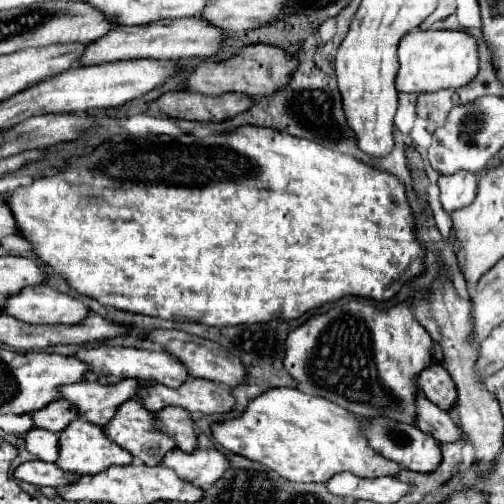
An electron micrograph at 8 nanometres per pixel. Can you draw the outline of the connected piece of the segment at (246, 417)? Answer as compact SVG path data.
M272 387L264 391L248 403L240 417L212 423L210 431L214 441L224 449L258 461L296 483L324 483L342 471L350 471L358 477L396 475L400 471L398 463L382 457L368 445L360 423L350 411L292 387Z

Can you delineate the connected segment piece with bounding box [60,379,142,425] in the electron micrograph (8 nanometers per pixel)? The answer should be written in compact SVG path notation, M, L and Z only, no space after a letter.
M126 379L116 385L100 385L100 383L74 383L60 387L60 397L74 403L78 415L94 425L106 425L118 405L132 399L136 395L138 385L142 381Z

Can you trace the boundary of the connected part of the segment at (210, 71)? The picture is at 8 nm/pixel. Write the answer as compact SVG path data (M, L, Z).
M256 43L256 45L240 47L230 59L224 59L224 61L206 59L206 61L198 63L198 67L184 81L184 85L188 91L204 93L204 95L222 95L228 91L236 91L236 93L244 93L248 97L262 97L262 95L270 95L270 93L282 89L288 81L288 75L294 69L296 69L296 61L292 57L288 57L282 49L278 49L274 45Z

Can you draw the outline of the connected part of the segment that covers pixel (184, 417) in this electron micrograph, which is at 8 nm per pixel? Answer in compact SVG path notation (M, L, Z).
M164 407L160 413L154 413L154 425L162 429L168 437L176 441L176 447L184 453L196 449L196 435L194 435L194 421L190 413L182 407Z

